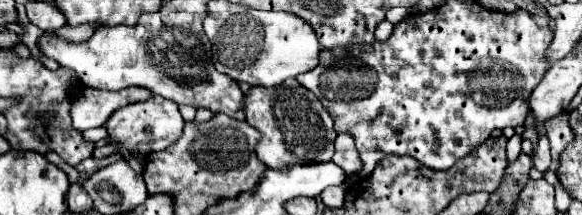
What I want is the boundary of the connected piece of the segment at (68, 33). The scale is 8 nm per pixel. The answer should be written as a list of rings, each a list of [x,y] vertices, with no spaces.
[[[65,25],[65,27],[57,29],[57,35],[61,35],[63,39],[71,39],[71,41],[79,43],[79,41],[89,39],[89,35],[93,35],[93,31],[95,31],[93,25],[79,25],[79,27],[69,27],[69,25]]]

